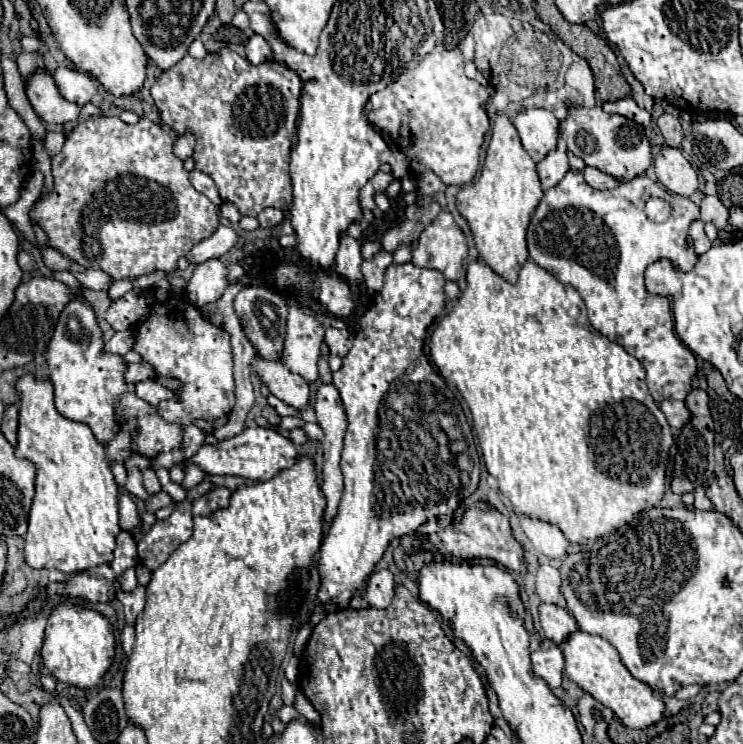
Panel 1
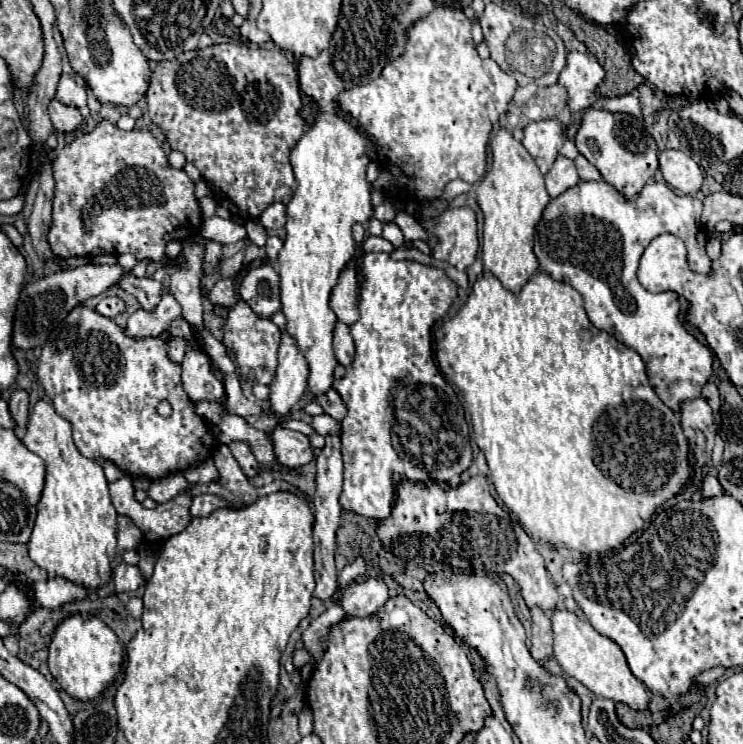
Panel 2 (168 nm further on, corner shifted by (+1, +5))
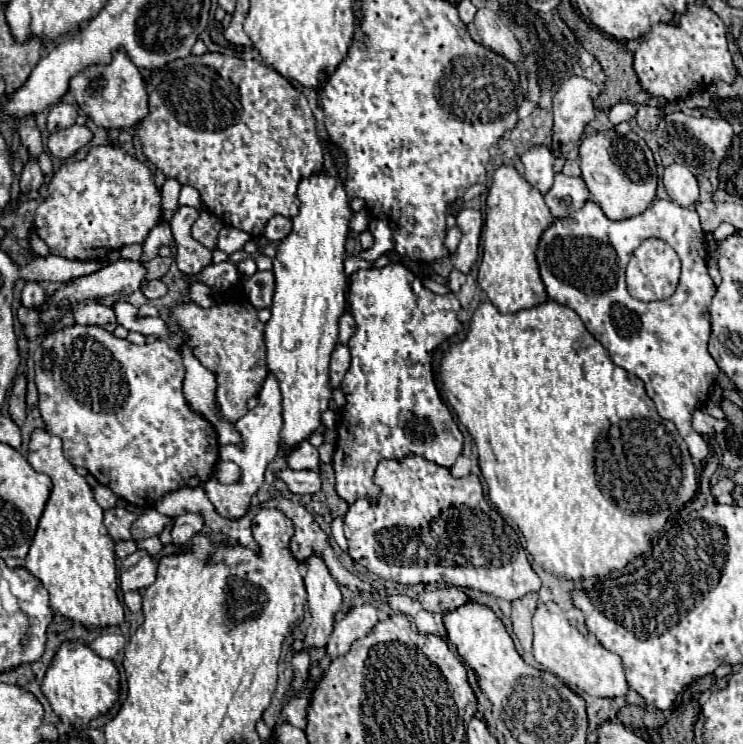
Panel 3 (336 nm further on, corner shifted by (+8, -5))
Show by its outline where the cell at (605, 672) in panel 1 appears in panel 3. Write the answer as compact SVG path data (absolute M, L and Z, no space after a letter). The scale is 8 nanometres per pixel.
M556 602L538 604L532 616L532 628L534 628L532 652L536 662L542 664L544 670L556 674L564 684L576 686L586 694L598 698L618 698L628 692L622 660L616 654L608 652L598 642L592 642L586 636L582 636L574 626L570 626L570 622L566 620L564 612L558 608Z

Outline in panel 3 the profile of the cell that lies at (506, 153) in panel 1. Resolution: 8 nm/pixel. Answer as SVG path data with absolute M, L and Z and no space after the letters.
M500 166L486 198L486 230L484 252L478 270L478 284L488 300L500 312L518 312L534 308L548 300L544 282L538 272L536 248L542 232L554 222L542 194L532 188L514 166Z

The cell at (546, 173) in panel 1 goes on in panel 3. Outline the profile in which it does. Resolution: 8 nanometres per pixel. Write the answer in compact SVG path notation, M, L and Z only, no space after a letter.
M556 174L554 186L544 196L544 200L554 218L566 218L568 214L580 210L580 206L584 206L584 202L590 200L590 192L582 178Z

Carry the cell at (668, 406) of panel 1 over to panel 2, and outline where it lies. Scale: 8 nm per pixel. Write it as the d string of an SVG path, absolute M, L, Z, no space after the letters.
M703 398L683 402L679 408L679 414L681 414L681 428L683 430L689 430L689 428L703 430L713 422L713 412Z

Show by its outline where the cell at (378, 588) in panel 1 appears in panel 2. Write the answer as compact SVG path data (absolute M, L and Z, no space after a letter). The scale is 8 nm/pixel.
M367 578L365 582L351 584L341 600L347 616L369 616L375 614L389 600L387 586L381 578Z

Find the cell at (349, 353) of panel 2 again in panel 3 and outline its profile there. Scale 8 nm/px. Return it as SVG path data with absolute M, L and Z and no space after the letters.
M338 344L336 350L332 352L332 362L330 362L330 386L340 388L340 382L344 374L348 372L350 366L350 350L344 344Z

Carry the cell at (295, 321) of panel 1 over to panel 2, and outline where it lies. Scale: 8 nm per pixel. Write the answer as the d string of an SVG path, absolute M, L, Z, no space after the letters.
M280 311L271 320L281 328L281 344L279 344L277 376L271 382L269 402L271 402L271 412L277 416L283 416L303 396L307 388L309 368L307 368L305 356L299 352L299 346L295 344L295 338L285 330L287 318Z

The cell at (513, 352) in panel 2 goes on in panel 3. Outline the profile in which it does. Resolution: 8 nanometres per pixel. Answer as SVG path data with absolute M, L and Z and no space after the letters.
M484 302L472 316L470 330L466 338L450 348L450 352L442 358L440 376L444 382L444 392L450 406L456 410L458 420L468 428L472 434L478 454L480 454L480 470L482 478L488 484L488 496L492 504L498 508L500 516L518 533L524 536L526 552L532 554L534 562L540 564L548 574L576 582L606 576L612 570L624 570L632 564L638 556L652 550L660 530L664 528L666 520L672 512L682 510L688 504L696 490L698 490L698 474L696 466L692 464L690 452L682 436L678 434L676 426L670 420L658 416L654 402L648 398L644 384L638 376L630 376L624 368L620 368L620 376L616 374L616 364L610 360L608 352L602 344L586 330L578 314L568 308L560 306L558 302L544 302L530 310L520 310L514 314L500 314L492 302Z

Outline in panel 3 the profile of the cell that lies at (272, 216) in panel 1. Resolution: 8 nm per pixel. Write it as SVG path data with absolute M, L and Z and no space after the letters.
M274 216L268 222L264 236L268 240L272 240L272 242L280 242L280 240L284 240L290 234L290 230L292 230L292 220L290 218L286 218L286 216Z

